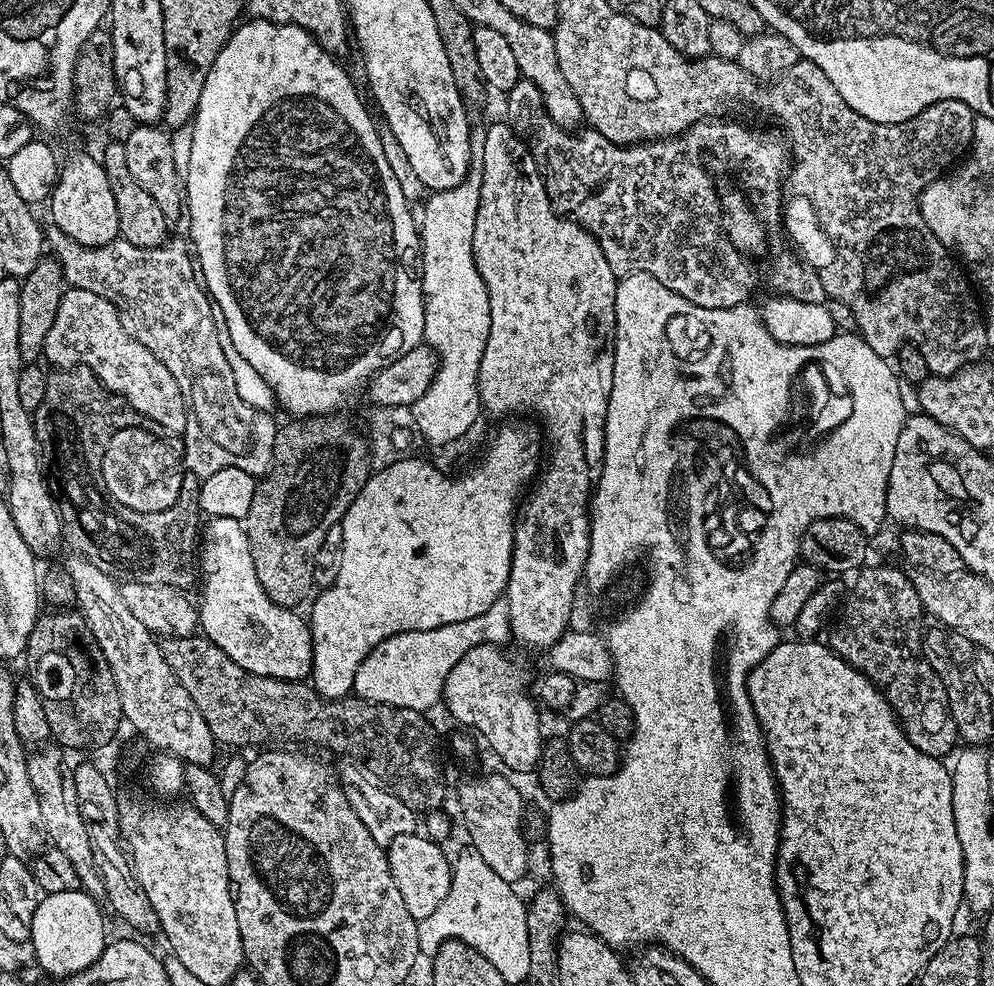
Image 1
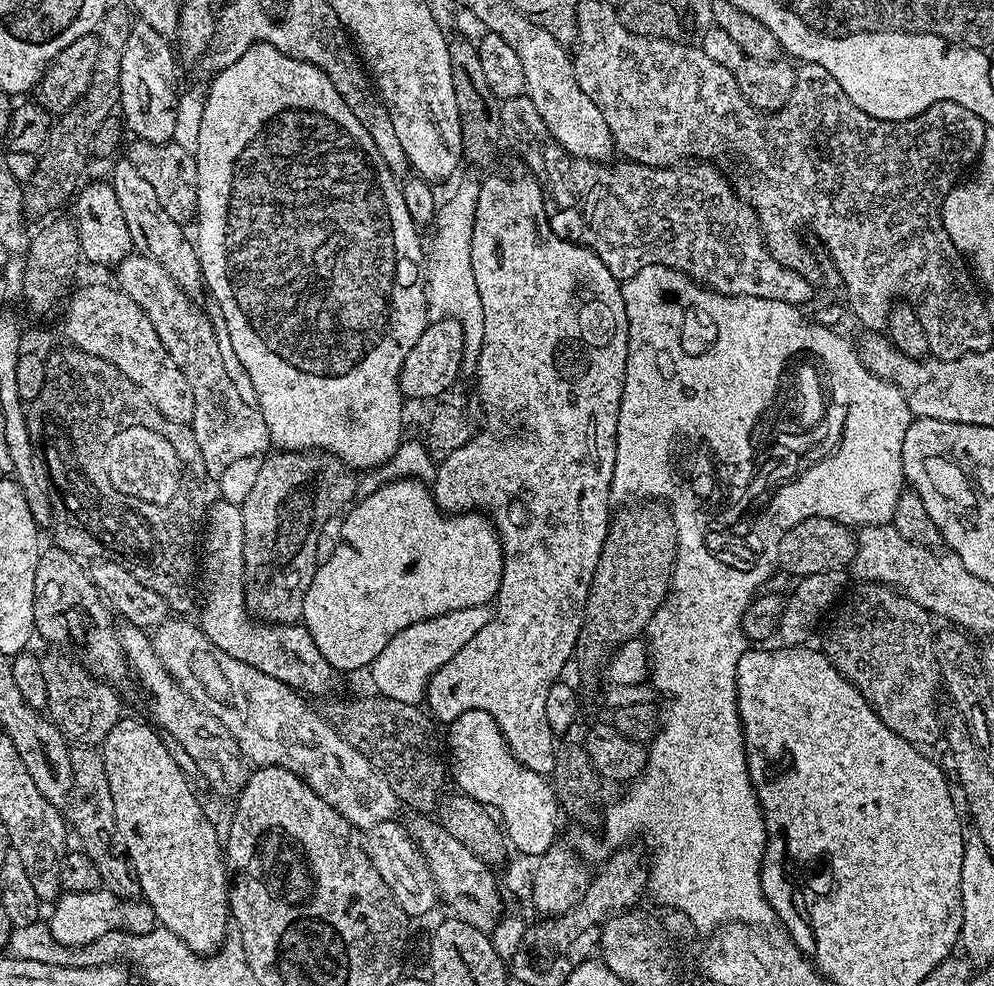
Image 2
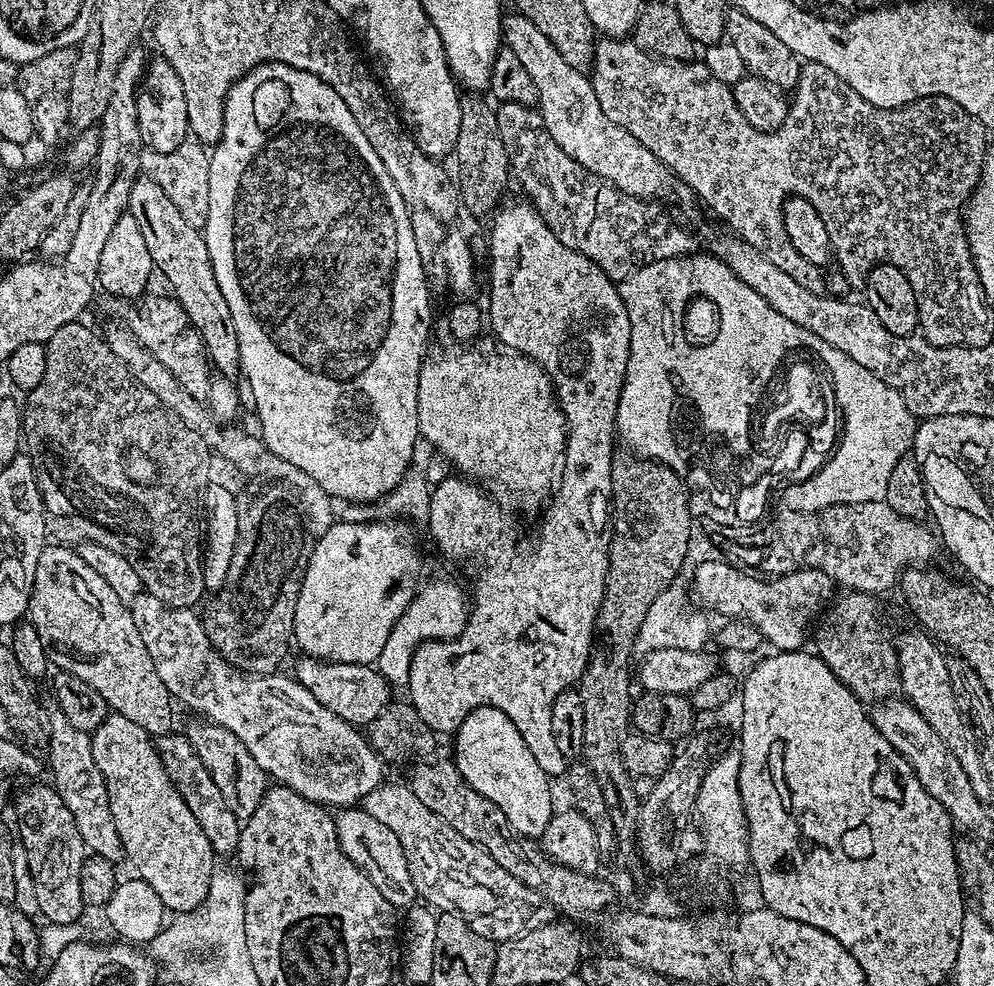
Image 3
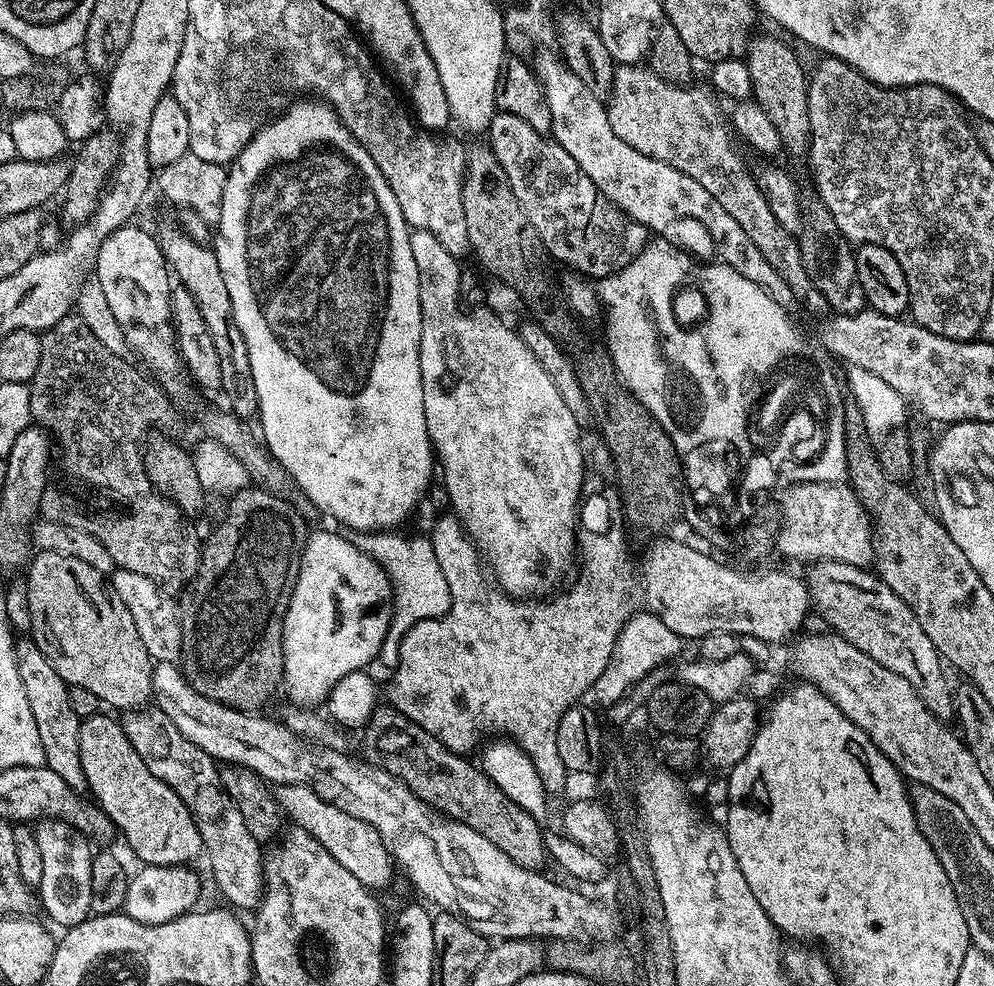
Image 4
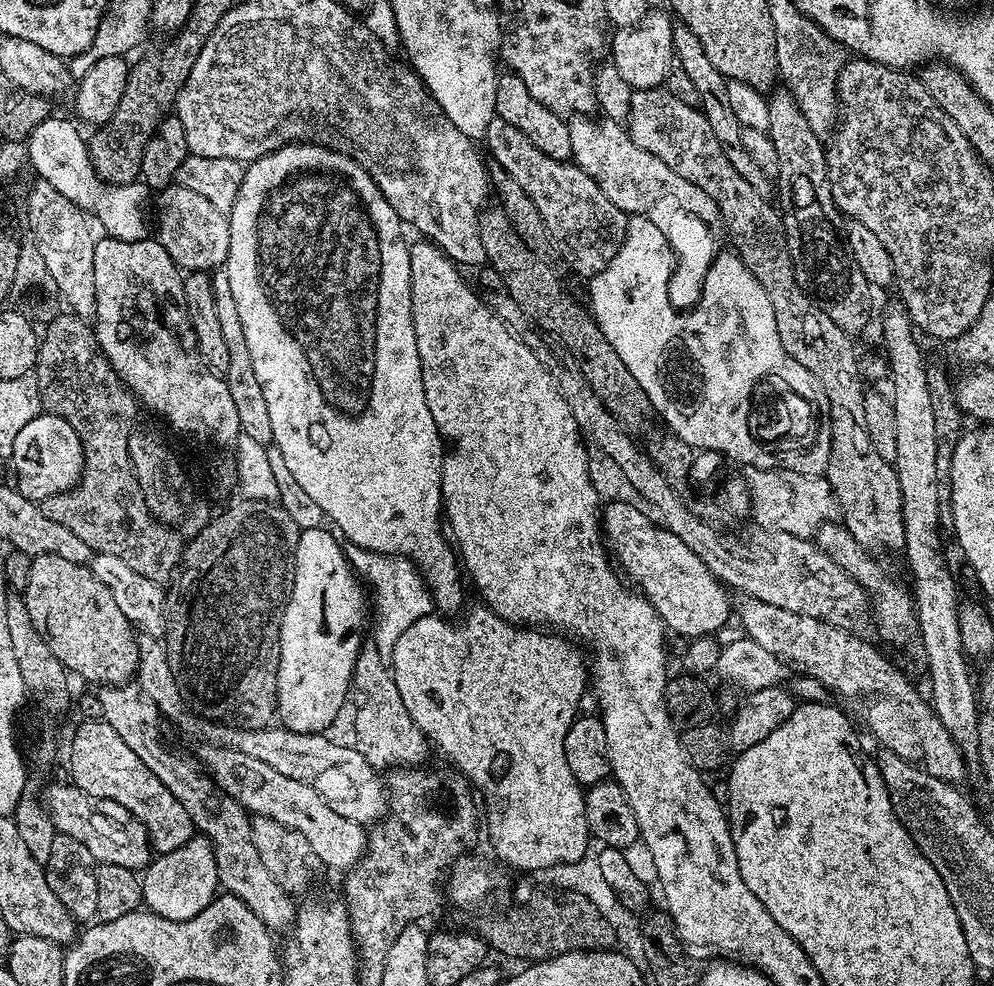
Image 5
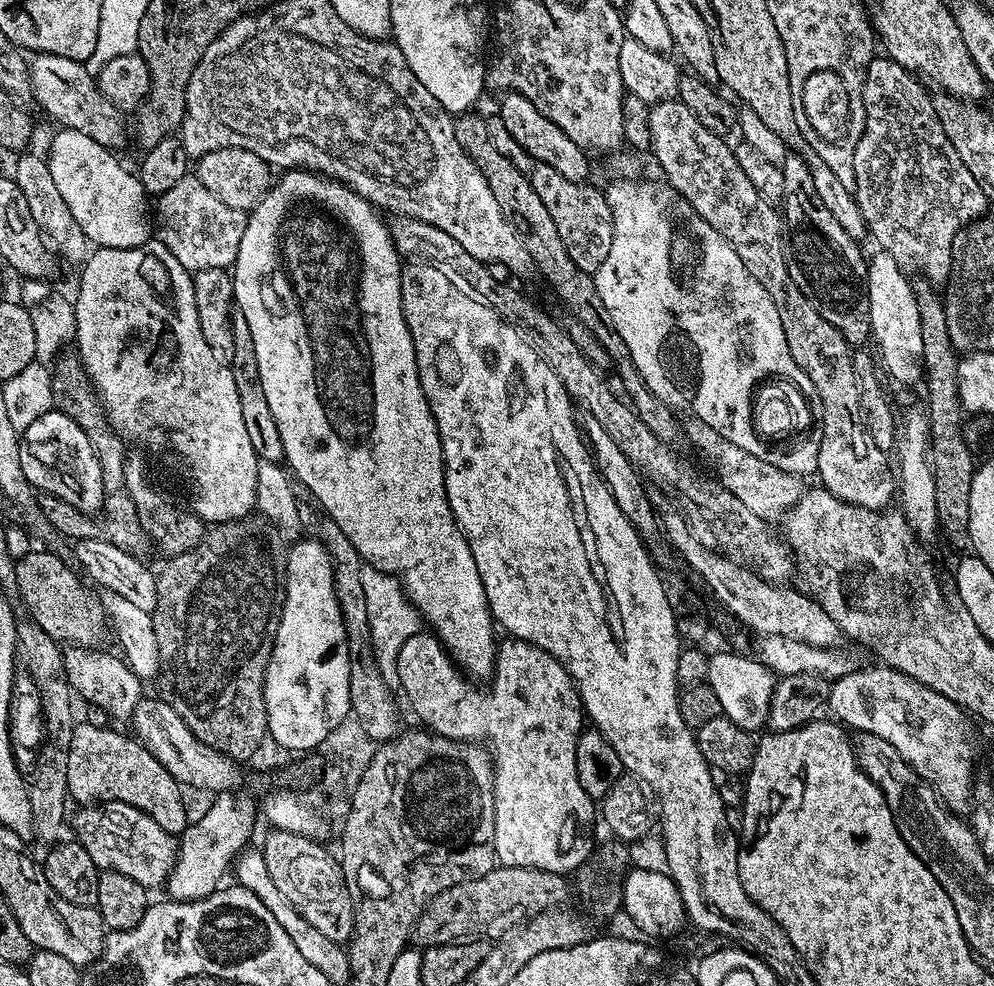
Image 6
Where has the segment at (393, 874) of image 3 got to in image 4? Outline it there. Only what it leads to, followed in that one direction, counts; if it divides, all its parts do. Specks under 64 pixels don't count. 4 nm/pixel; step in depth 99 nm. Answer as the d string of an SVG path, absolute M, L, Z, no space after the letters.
M281 784L274 795L281 813L285 817L288 815L295 827L306 830L315 840L322 842L322 846L334 856L334 862L346 866L358 882L373 890L381 890L391 882L394 861L374 826L362 822L362 818L354 818L354 814L346 814L346 810L338 810L338 806L326 802L310 784Z

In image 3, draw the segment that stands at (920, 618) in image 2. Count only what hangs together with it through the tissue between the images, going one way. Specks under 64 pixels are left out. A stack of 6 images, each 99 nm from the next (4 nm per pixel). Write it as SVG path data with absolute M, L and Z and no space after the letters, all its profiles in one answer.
M851 590L840 595L831 601L830 607L815 625L815 655L824 659L826 666L830 666L836 677L862 702L883 702L895 697L900 692L900 663L896 657L898 648L880 621L877 597Z

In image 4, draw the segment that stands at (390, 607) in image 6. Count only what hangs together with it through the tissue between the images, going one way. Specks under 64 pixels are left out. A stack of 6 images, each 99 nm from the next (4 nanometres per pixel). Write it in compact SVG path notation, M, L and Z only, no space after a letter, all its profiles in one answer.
M400 530L353 531L350 539L358 551L366 553L378 562L378 566L382 566L388 581L392 583L392 617L378 657L379 663L392 670L400 661L400 643L410 626L420 620L439 618L450 610L450 586L446 586L442 566L438 566L438 558L434 558L434 546L427 535L403 536Z

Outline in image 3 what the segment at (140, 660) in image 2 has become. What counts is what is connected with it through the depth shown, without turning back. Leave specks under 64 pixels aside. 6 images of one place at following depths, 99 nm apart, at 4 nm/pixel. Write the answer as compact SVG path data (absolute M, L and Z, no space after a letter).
M196 723L200 724L192 724L186 729L188 741L190 746L194 746L198 758L202 758L202 766L210 770L210 778L214 778L214 786L222 790L222 798L226 798L226 806L237 818L246 818L254 814L254 810L258 810L258 802L262 802L262 798L268 793L270 777L264 773L262 766L258 766L258 762L254 762L254 758L250 758L246 746L242 746L242 742L234 738L230 730L217 724Z

